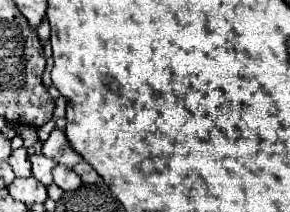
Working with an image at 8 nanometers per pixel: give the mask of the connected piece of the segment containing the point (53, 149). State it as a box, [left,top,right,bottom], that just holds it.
[42,129,82,167]

